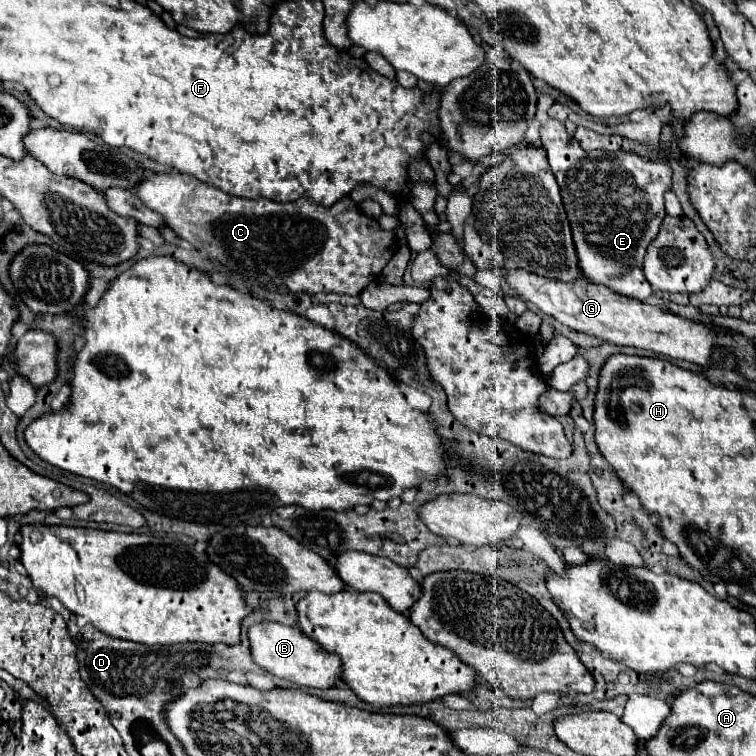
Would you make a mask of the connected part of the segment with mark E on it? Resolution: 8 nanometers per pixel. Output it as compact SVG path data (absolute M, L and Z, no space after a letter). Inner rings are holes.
M548 118L540 126L550 168L560 184L564 208L572 226L580 268L592 284L604 284L624 296L646 300L654 294L644 278L642 260L664 220L664 192L670 190L672 170L634 152L586 152L568 136L562 122Z

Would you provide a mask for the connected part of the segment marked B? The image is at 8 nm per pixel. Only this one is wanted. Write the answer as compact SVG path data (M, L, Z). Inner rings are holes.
M262 622L250 628L248 632L250 638L250 648L252 648L252 658L258 666L268 670L270 674L290 680L298 686L308 686L308 688L332 688L336 682L340 682L340 656L338 654L328 654L318 642L308 638L300 628L284 626L278 622Z

